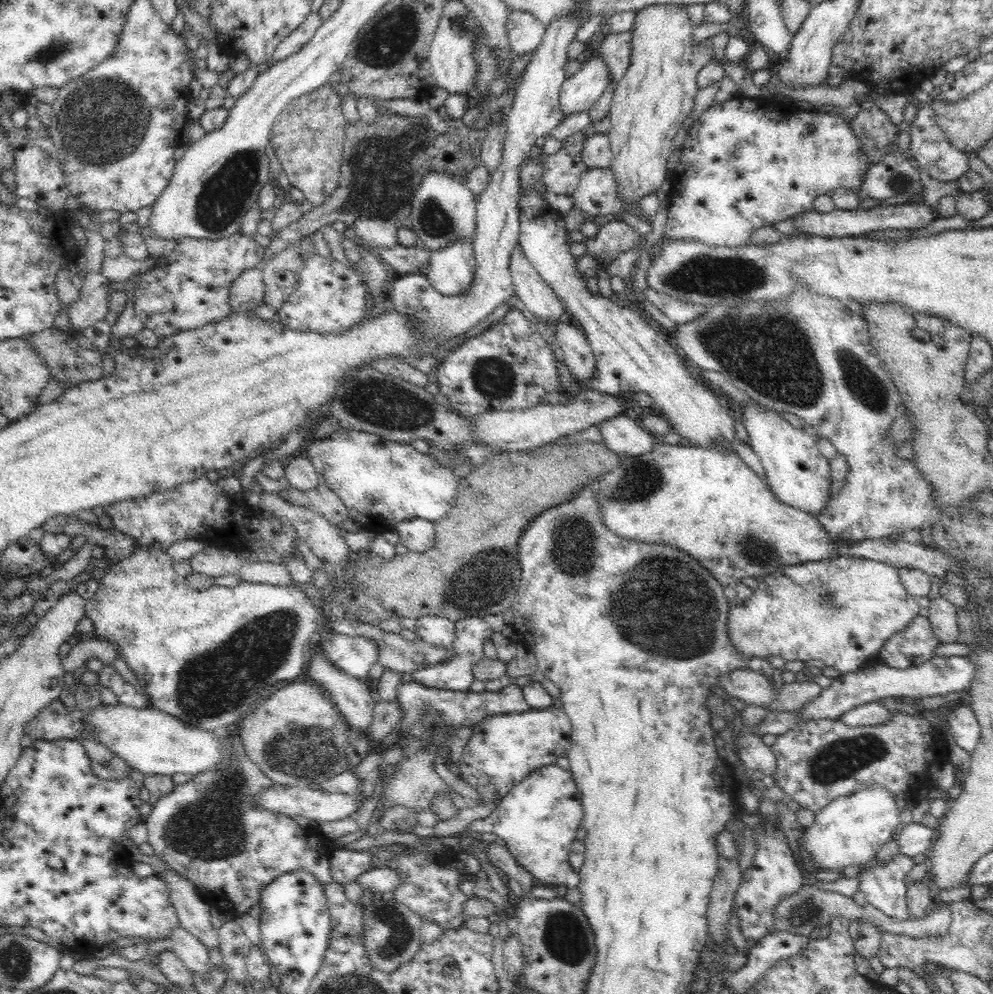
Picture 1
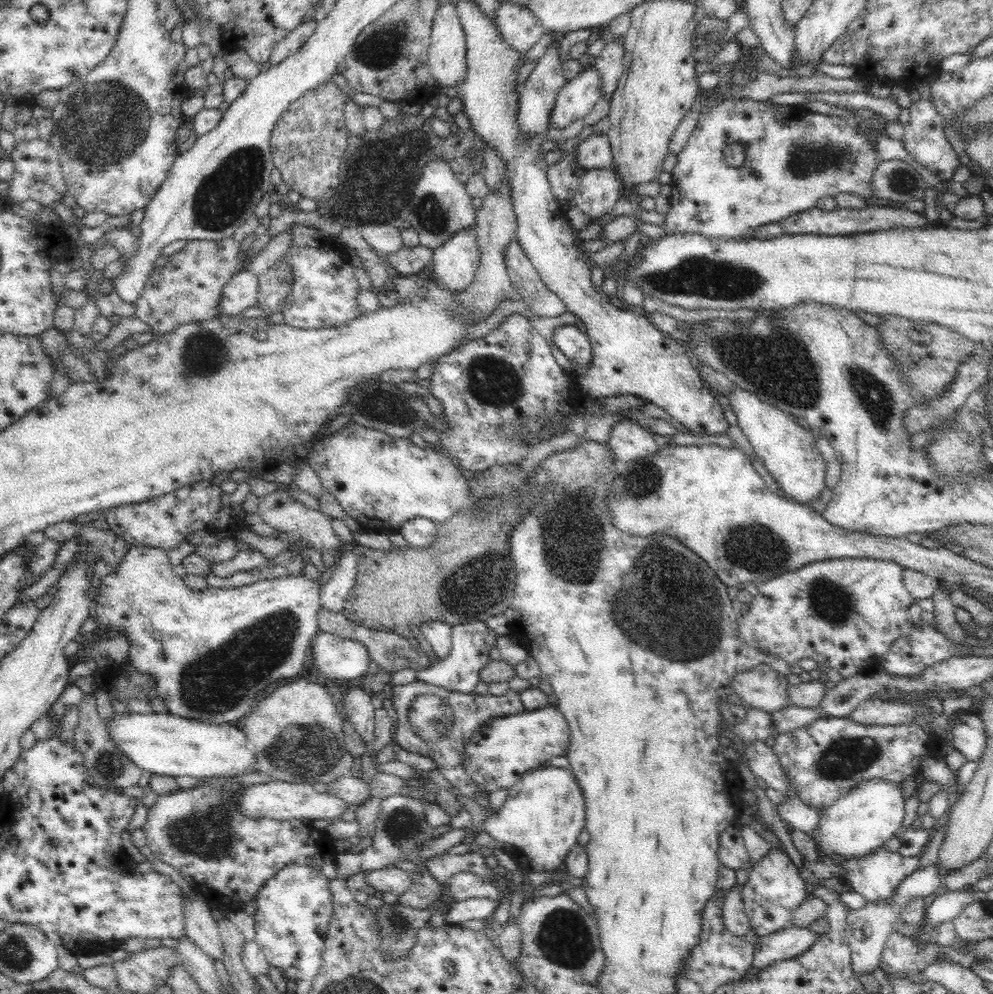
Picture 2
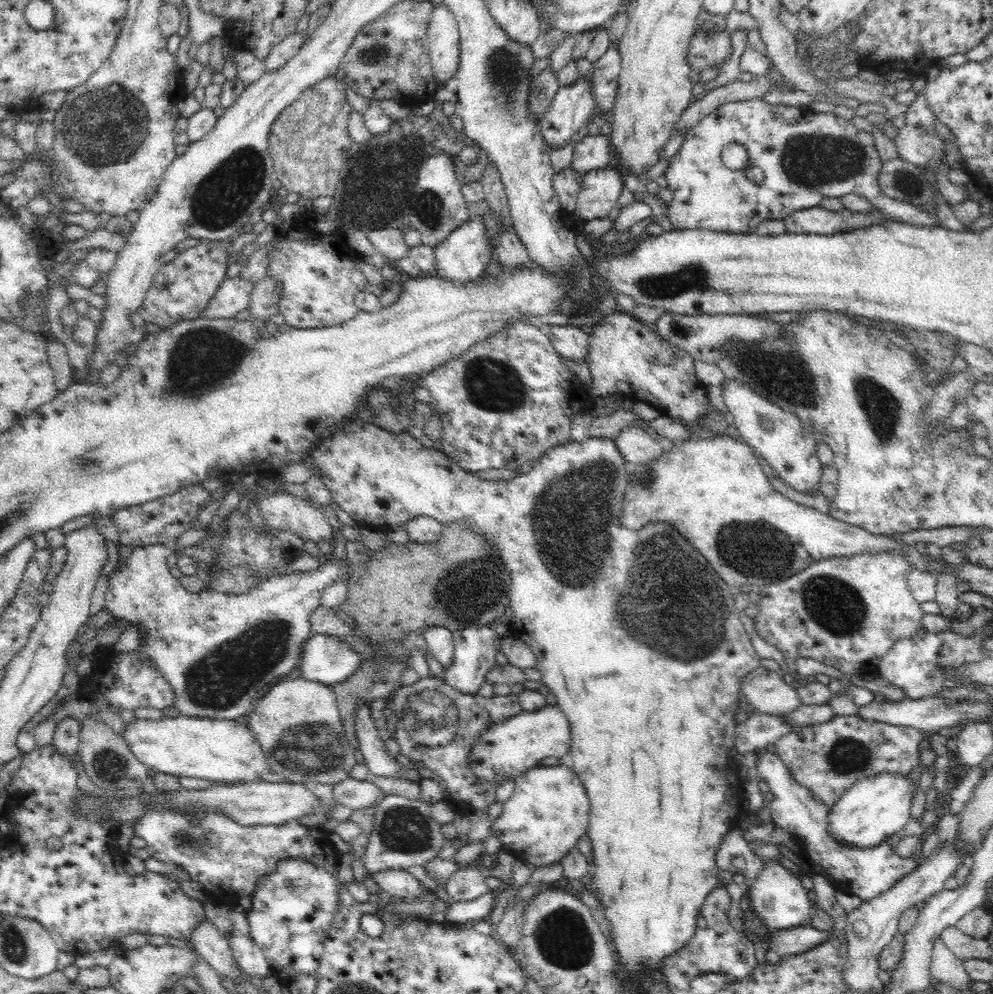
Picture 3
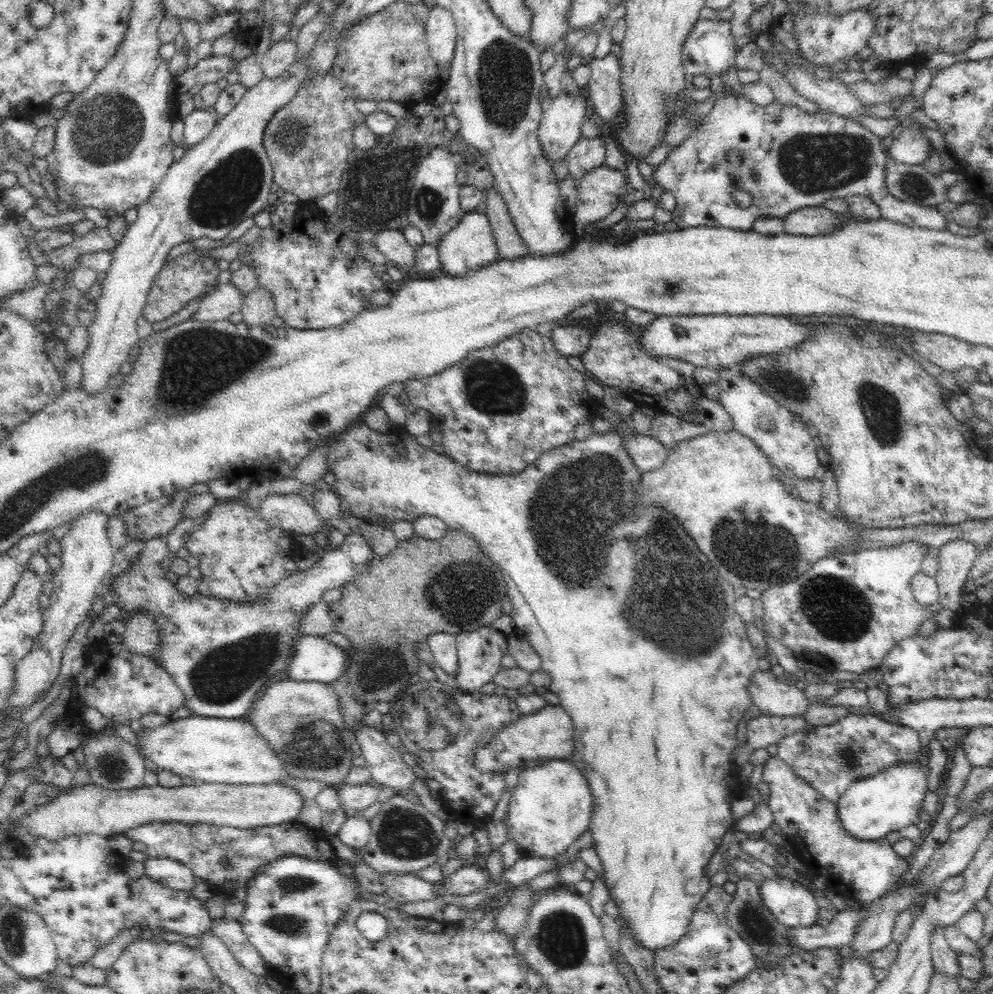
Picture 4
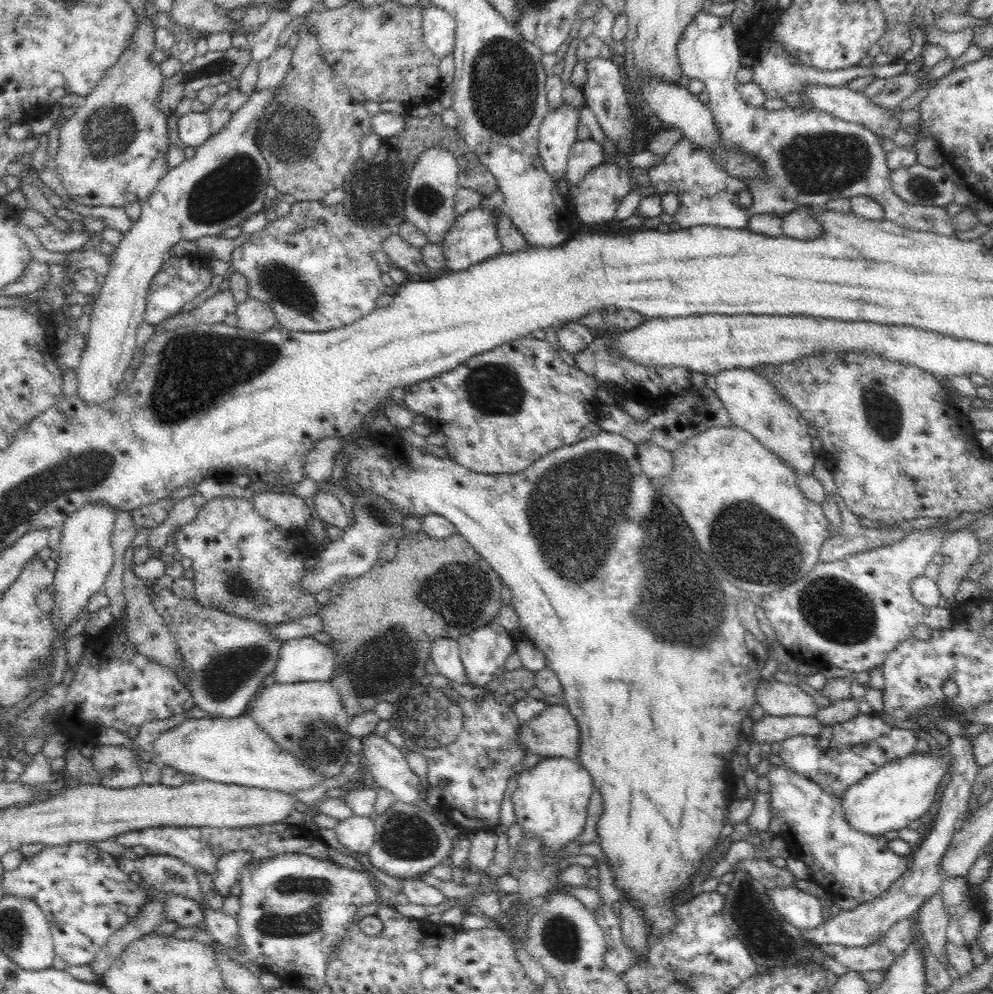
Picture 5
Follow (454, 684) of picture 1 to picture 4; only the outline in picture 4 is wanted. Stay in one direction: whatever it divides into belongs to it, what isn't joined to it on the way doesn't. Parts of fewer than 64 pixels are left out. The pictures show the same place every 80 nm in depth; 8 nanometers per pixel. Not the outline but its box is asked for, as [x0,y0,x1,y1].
[455,626,509,693]

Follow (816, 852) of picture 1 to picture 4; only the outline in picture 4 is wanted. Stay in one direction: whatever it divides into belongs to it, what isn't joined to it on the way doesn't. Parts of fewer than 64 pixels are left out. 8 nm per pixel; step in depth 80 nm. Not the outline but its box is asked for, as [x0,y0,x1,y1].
[837,762,928,841]

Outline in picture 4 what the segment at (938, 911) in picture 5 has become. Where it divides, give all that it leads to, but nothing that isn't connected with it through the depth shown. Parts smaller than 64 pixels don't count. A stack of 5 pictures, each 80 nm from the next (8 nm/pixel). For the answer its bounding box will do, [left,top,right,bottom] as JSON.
[930,924,961,977]

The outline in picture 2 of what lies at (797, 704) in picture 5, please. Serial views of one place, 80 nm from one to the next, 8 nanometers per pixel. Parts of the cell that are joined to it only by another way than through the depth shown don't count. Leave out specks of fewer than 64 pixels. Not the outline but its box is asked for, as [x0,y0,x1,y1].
[731,664,790,712]

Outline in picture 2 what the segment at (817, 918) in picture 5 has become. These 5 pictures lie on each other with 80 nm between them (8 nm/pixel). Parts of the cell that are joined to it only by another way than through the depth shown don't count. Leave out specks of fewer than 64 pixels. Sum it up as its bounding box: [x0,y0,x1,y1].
[742,847,808,936]

